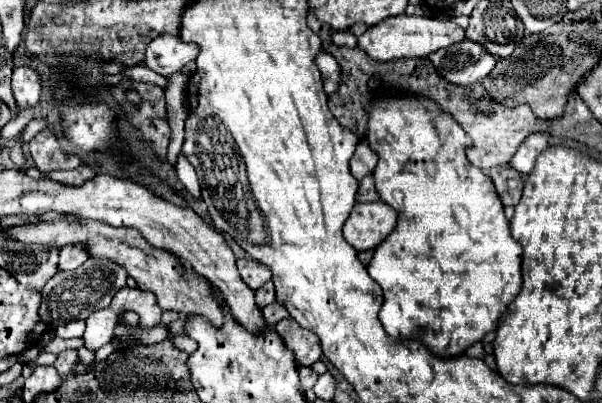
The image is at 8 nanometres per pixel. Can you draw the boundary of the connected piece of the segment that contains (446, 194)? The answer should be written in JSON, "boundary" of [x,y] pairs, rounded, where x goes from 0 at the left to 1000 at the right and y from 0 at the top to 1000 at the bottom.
{"boundary":[[[711,243],[628,253],[615,273],[611,357],[631,392],[621,422],[625,471],[661,526],[658,566],[621,615],[611,655],[611,680],[638,720],[631,799],[648,839],[694,844],[728,888],[761,888],[777,859],[827,814],[844,754],[867,720],[867,610],[847,581],[837,511],[817,447],[784,412],[771,382],[771,367],[781,362],[777,333]]]}

